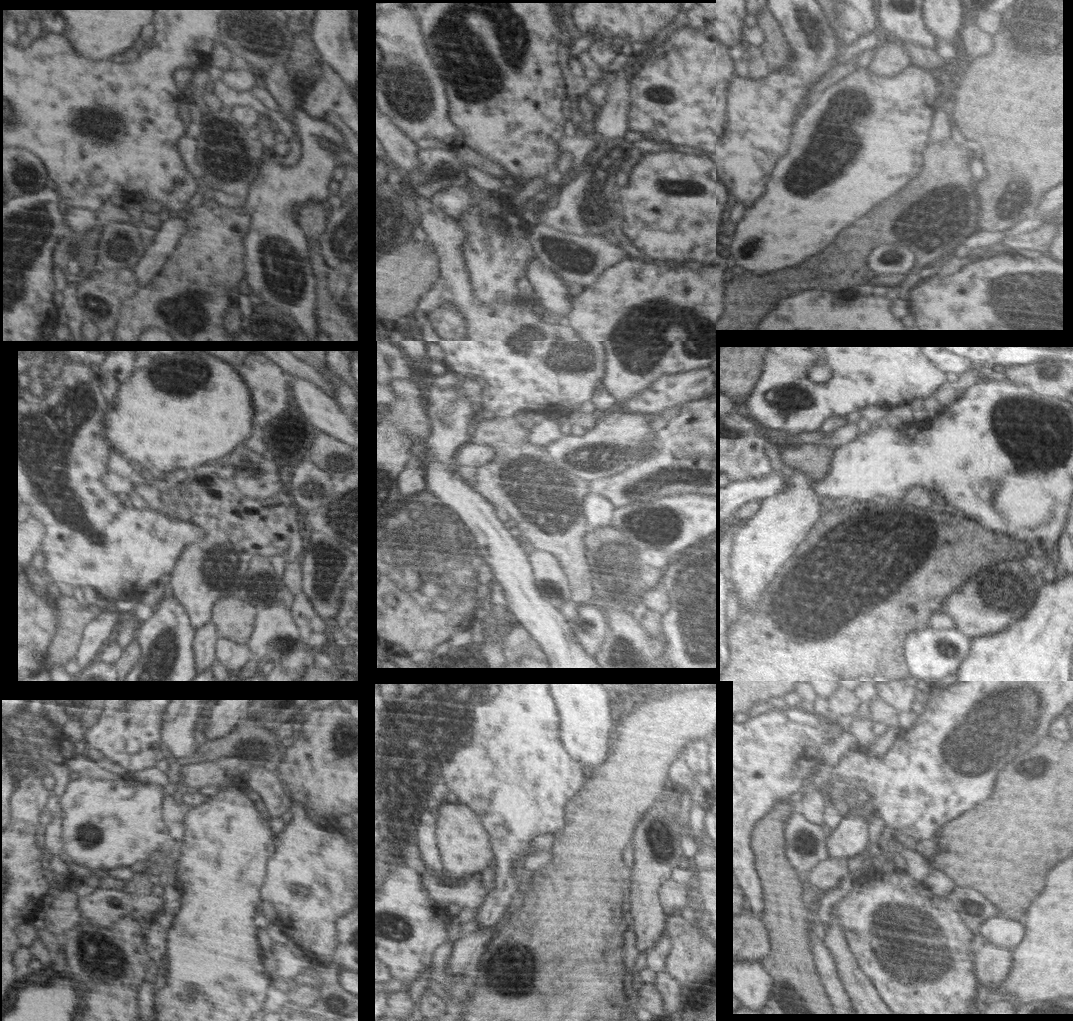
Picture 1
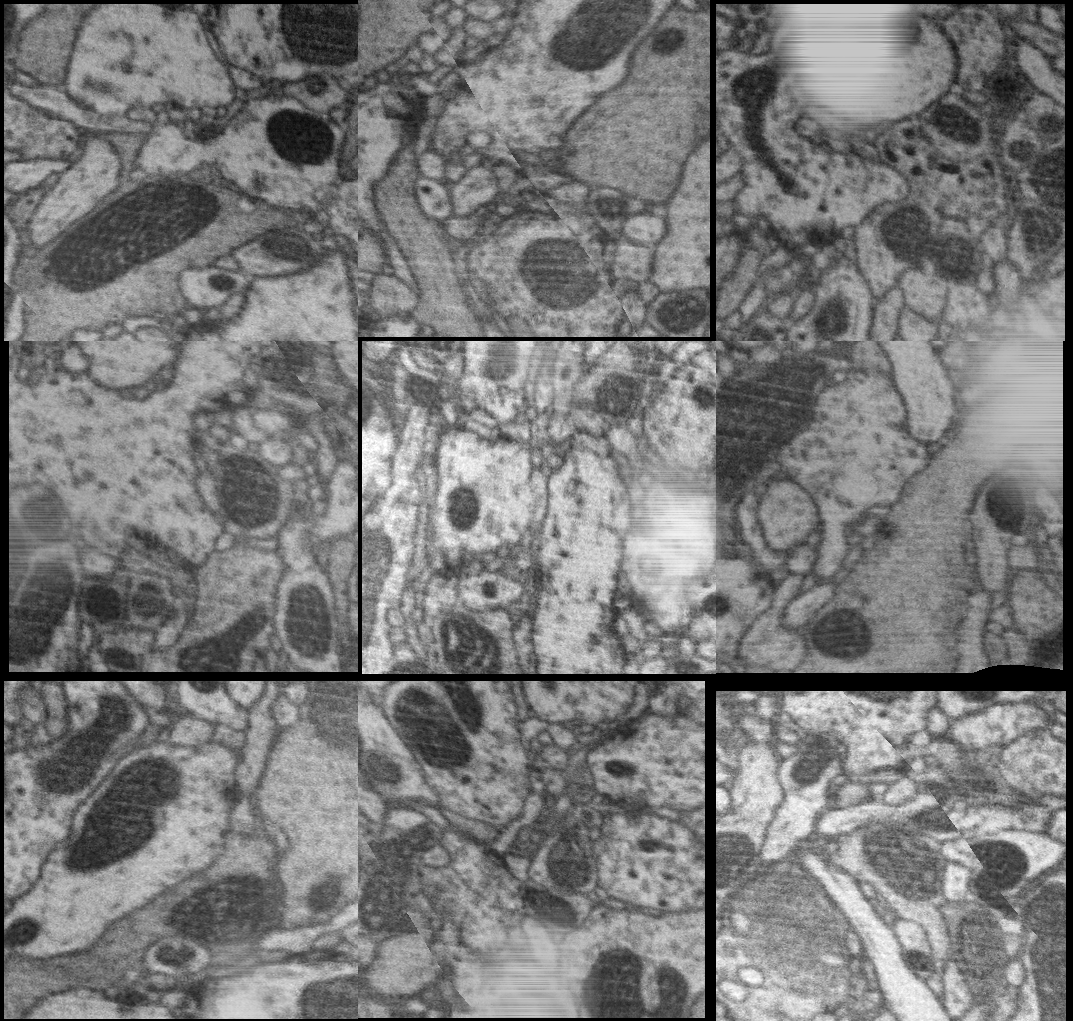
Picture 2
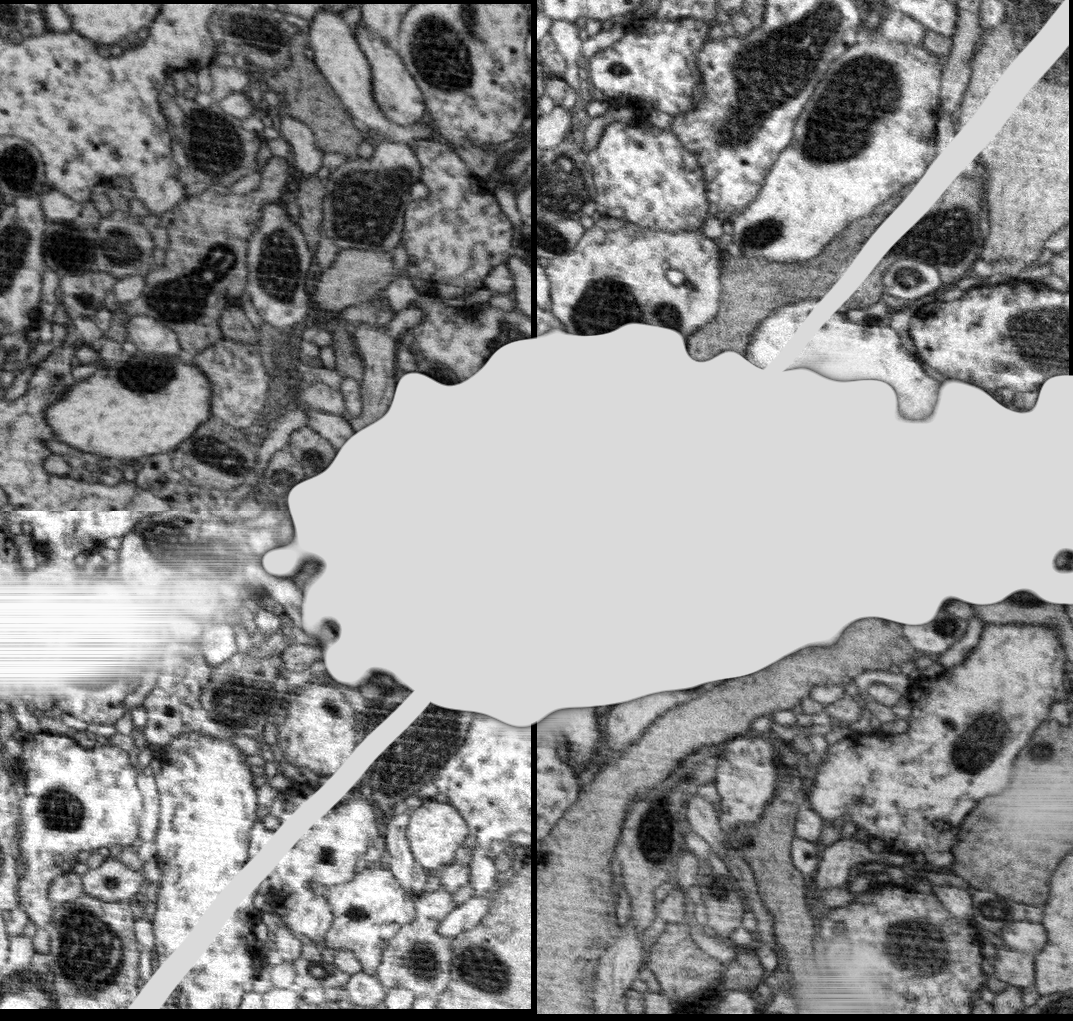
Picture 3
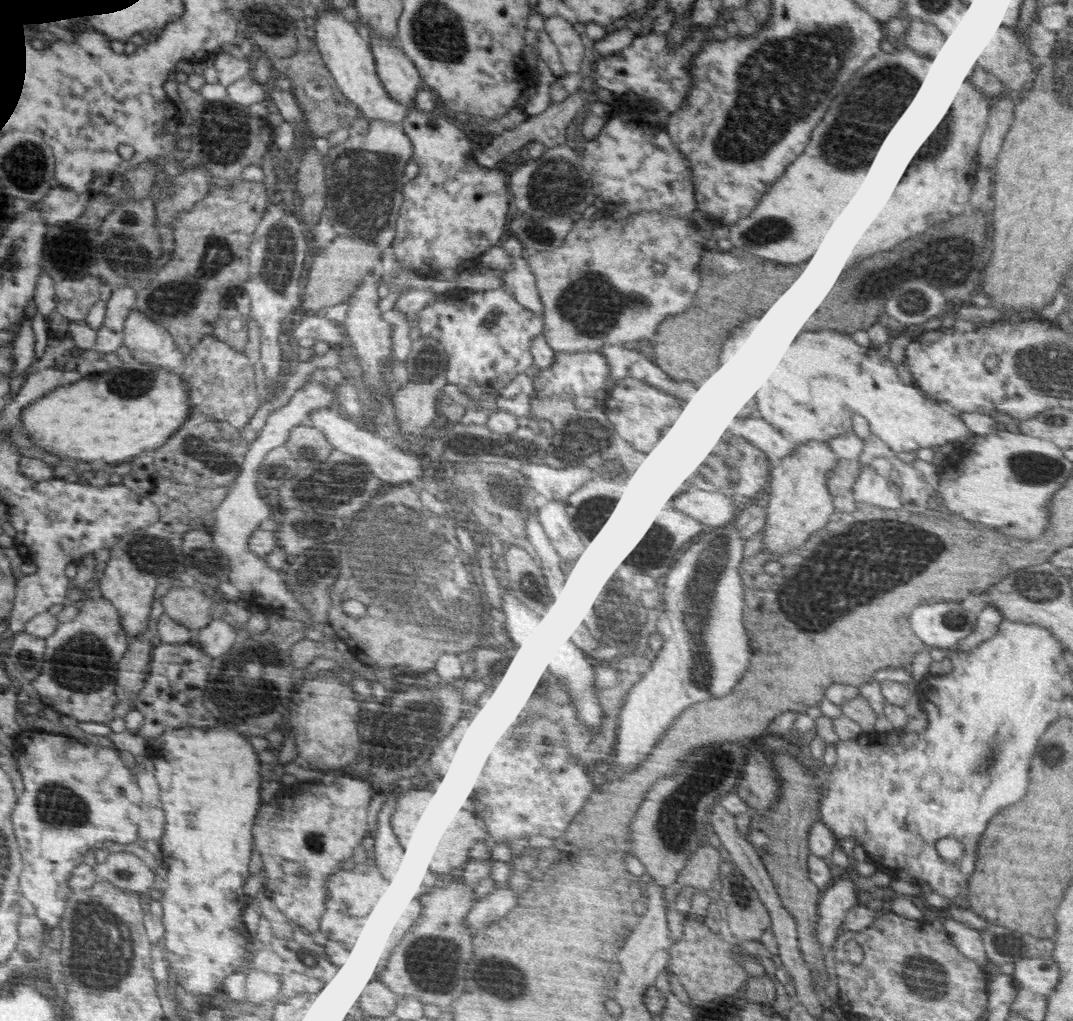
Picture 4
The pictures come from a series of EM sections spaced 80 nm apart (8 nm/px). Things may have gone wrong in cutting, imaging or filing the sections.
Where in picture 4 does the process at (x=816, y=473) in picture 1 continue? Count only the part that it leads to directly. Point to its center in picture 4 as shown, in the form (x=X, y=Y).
(x=841, y=483)

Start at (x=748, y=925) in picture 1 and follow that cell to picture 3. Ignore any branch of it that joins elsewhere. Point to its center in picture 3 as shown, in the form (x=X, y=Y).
(x=747, y=972)

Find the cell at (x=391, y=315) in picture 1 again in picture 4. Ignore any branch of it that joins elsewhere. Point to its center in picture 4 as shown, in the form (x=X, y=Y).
(x=337, y=271)

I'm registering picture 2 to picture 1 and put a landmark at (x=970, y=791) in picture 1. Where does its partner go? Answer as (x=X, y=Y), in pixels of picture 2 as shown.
(x=592, y=83)

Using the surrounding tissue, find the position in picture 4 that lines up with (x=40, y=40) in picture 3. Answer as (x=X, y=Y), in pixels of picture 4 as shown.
(x=57, y=39)

